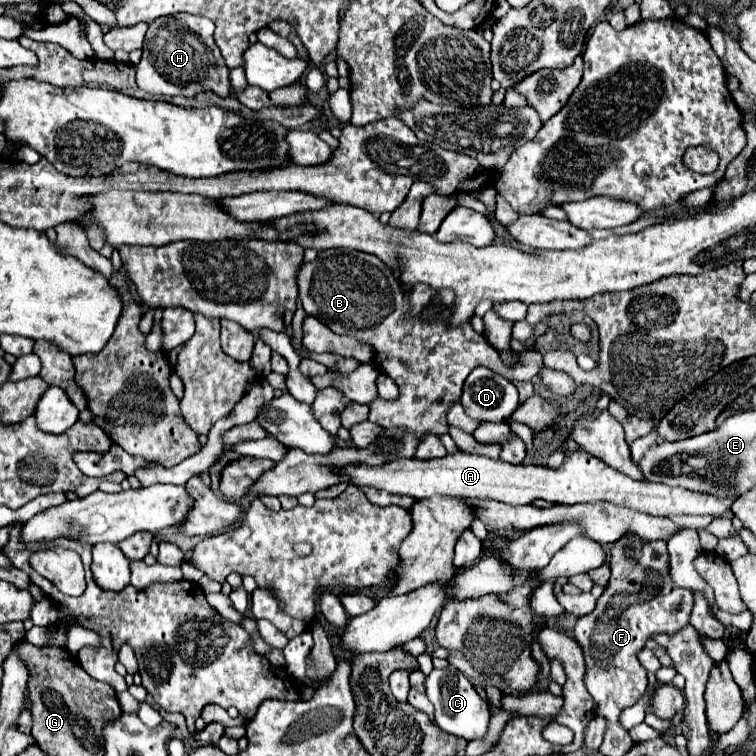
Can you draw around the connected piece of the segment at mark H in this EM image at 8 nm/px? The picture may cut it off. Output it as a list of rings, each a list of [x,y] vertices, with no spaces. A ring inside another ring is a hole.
[[[176,13],[156,19],[146,33],[142,61],[136,65],[136,83],[154,95],[192,97],[202,91],[214,91],[228,97],[228,67],[214,43],[214,23],[200,15]]]

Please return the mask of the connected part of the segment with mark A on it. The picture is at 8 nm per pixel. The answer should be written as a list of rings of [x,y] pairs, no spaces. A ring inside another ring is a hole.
[[[458,451],[434,461],[420,459],[396,459],[384,467],[348,467],[352,485],[368,485],[384,489],[388,493],[412,495],[416,499],[448,495],[464,499],[492,499],[508,505],[530,505],[536,499],[544,499],[558,505],[576,505],[576,503],[596,503],[608,501],[612,505],[630,507],[634,511],[652,515],[652,517],[670,517],[670,515],[716,515],[720,517],[726,509],[732,507],[736,497],[714,497],[708,493],[688,491],[682,487],[668,487],[650,481],[634,481],[628,475],[608,467],[600,459],[588,455],[586,451],[576,451],[572,457],[566,457],[558,469],[540,467],[540,465],[510,465],[494,461],[484,455]]]

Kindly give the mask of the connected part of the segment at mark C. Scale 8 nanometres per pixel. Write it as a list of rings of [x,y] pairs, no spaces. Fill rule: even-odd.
[[[444,667],[444,669],[434,669],[430,675],[426,675],[426,697],[434,705],[434,719],[436,725],[462,739],[478,739],[484,737],[488,731],[488,721],[490,721],[490,709],[488,703],[478,695],[478,691],[468,683],[468,679],[456,671],[454,667]]]

